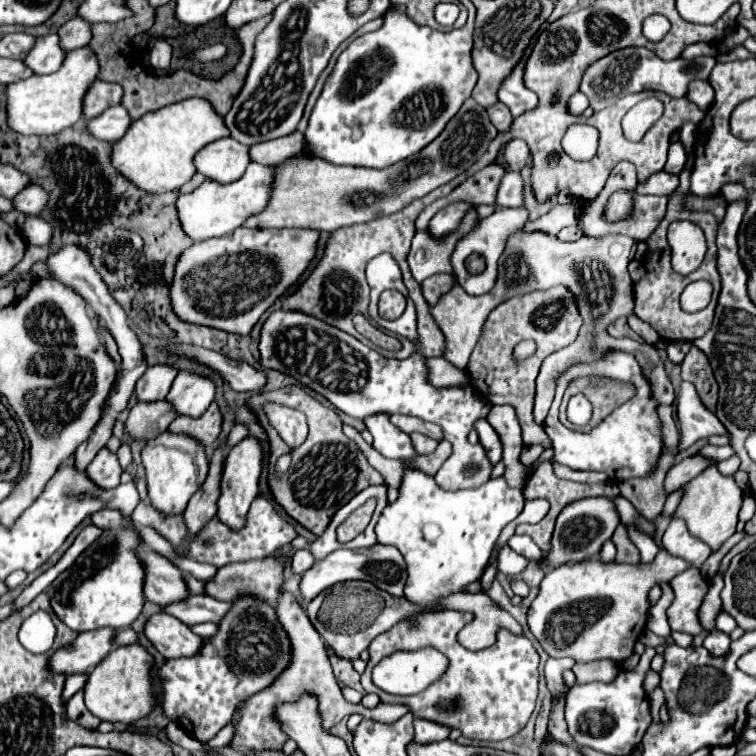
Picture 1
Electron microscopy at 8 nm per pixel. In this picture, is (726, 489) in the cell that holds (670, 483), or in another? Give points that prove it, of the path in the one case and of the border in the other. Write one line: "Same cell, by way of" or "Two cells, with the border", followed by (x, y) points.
Two cells, with the border (682, 488), (688, 481), (691, 481), (696, 475), (699, 475), (706, 469), (706, 467), (716, 463)

